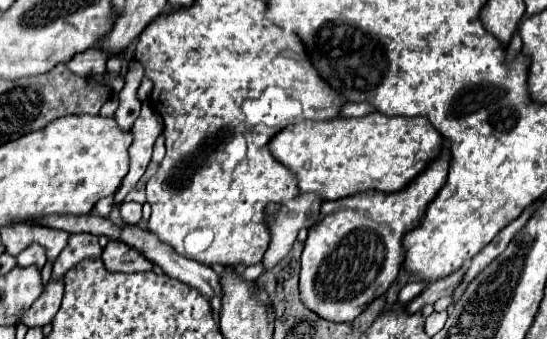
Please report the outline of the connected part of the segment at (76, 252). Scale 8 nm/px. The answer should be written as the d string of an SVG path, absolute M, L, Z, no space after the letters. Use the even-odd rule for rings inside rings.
M72 234L68 240L68 246L62 250L58 260L52 268L52 280L60 280L72 266L76 266L82 260L100 258L102 246L98 244L98 236L90 234Z

